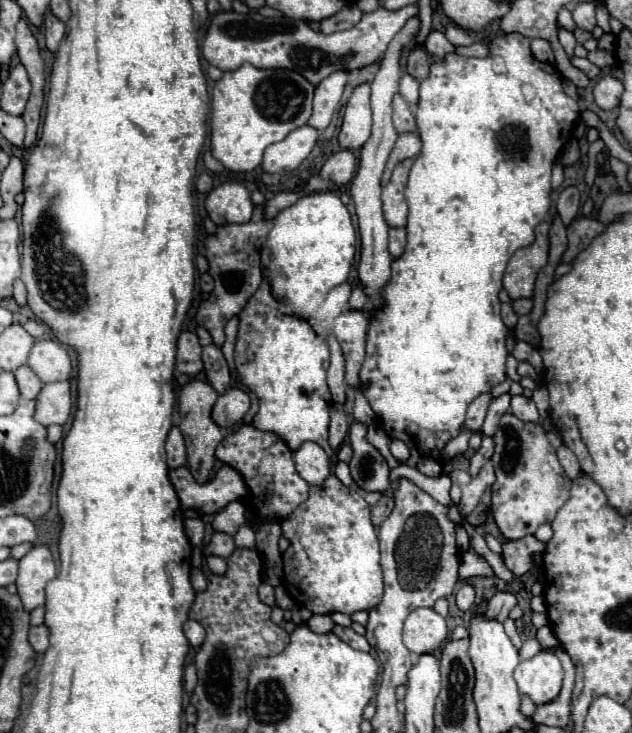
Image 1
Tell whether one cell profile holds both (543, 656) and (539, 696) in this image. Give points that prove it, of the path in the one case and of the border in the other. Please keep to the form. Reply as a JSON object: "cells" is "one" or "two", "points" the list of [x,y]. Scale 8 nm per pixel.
{"cells":"one","points":[[540,662]]}

